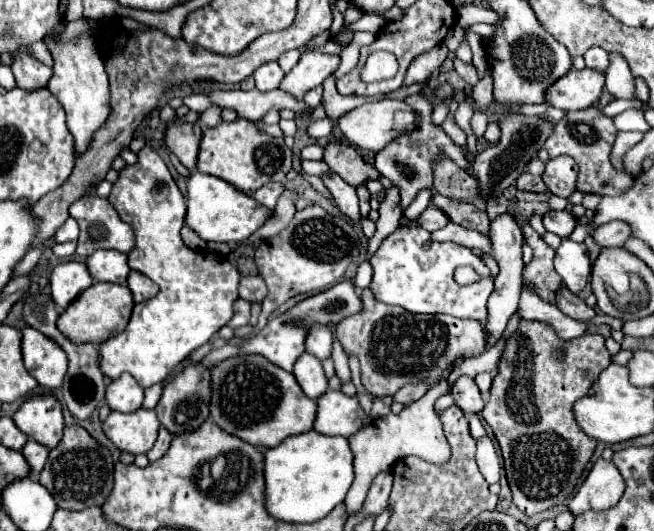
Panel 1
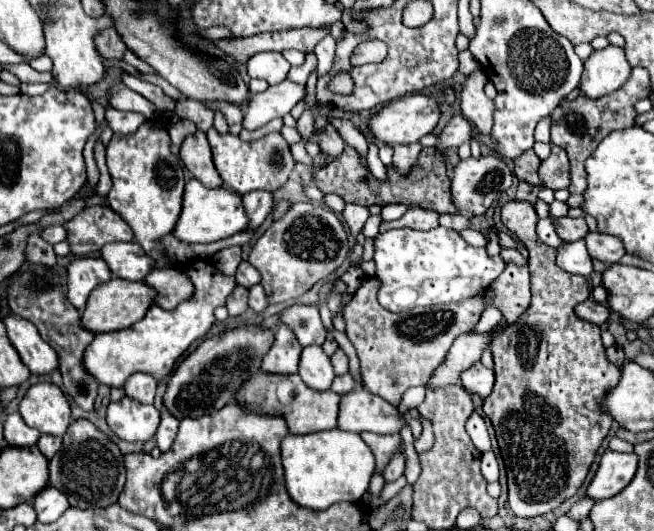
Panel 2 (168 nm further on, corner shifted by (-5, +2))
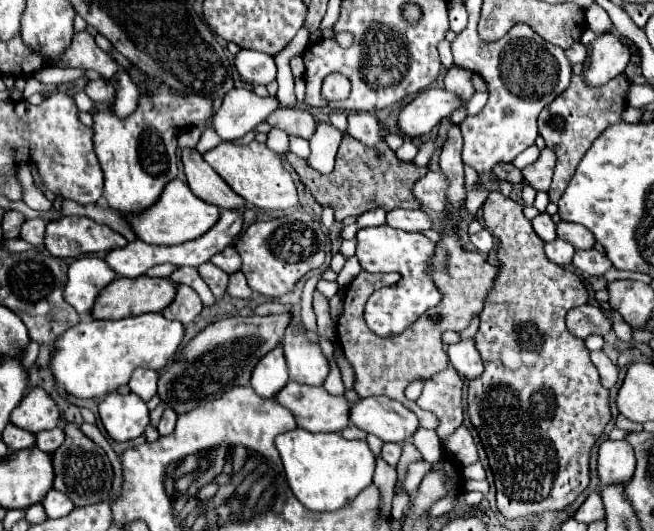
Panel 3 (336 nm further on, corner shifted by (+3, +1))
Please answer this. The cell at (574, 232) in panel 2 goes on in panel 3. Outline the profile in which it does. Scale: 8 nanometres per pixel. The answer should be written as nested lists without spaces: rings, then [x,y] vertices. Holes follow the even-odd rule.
[[[561,221],[557,225],[557,237],[563,241],[569,241],[575,249],[593,249],[593,245],[595,245],[593,233],[579,223]]]

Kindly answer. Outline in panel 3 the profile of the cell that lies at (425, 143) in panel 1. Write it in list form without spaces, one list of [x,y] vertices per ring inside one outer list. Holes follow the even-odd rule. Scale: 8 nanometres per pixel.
[[[375,207],[373,211],[363,213],[357,219],[357,223],[359,223],[359,227],[377,227],[377,225],[383,225],[385,223],[385,209],[383,207]]]

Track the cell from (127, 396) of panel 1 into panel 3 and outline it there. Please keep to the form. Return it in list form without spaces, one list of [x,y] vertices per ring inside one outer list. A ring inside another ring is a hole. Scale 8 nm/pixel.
[[[139,367],[137,371],[133,371],[131,381],[129,381],[129,387],[143,401],[149,401],[157,393],[157,379],[159,379],[159,373],[157,371],[145,371],[145,369]]]

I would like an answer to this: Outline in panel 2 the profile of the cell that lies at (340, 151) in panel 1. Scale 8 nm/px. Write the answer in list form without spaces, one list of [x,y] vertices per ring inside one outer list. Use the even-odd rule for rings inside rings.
[[[327,124],[323,134],[313,134],[311,138],[315,144],[319,144],[319,148],[323,152],[327,152],[331,158],[339,158],[341,156],[341,150],[345,150],[345,140],[339,136],[339,132],[335,130],[335,126]]]

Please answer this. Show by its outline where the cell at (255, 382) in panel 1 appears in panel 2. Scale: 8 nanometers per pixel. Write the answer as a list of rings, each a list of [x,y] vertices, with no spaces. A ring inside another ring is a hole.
[[[259,370],[239,386],[239,390],[235,392],[235,402],[241,404],[247,412],[283,418],[287,422],[289,434],[311,434],[337,426],[339,394],[335,394],[333,390],[309,390],[309,386],[301,382],[299,374],[265,374],[263,370]]]

